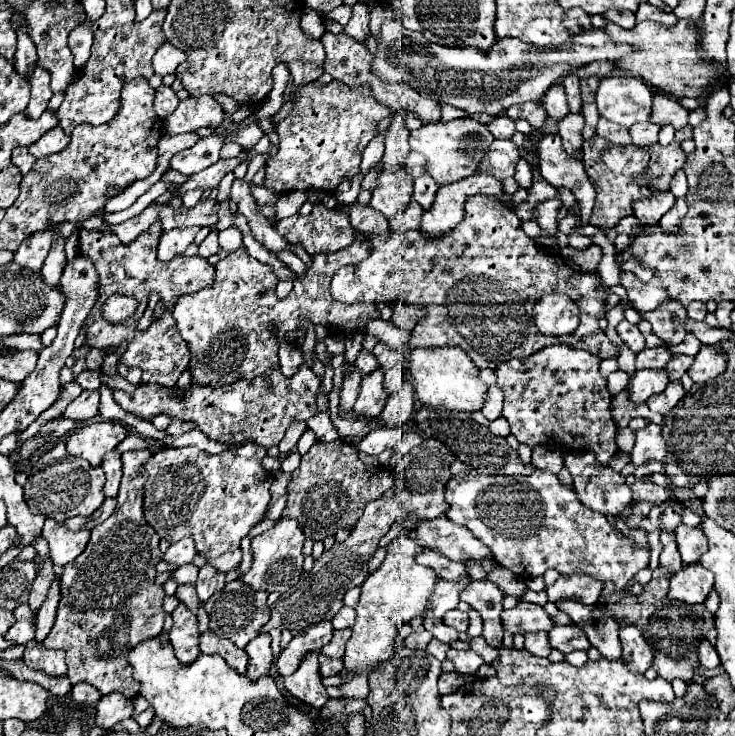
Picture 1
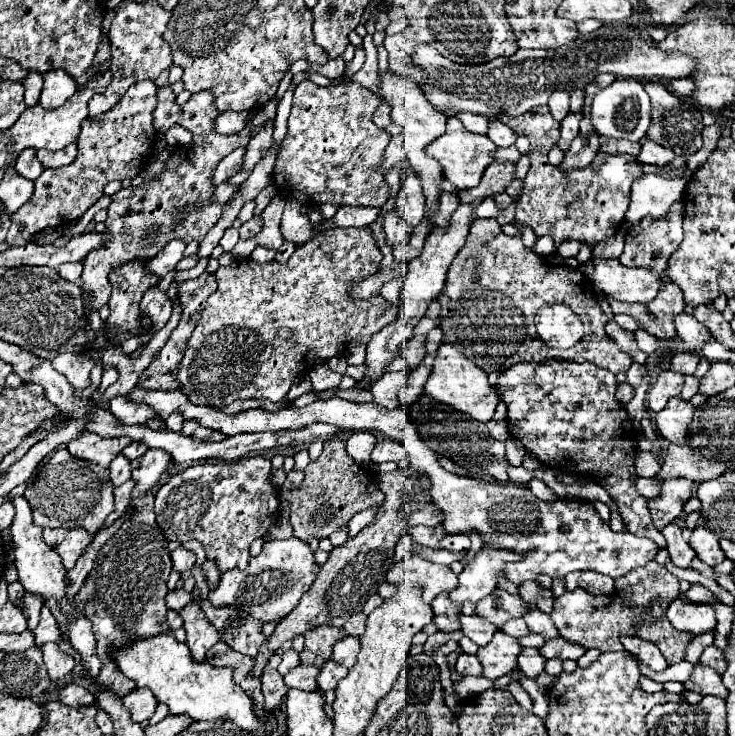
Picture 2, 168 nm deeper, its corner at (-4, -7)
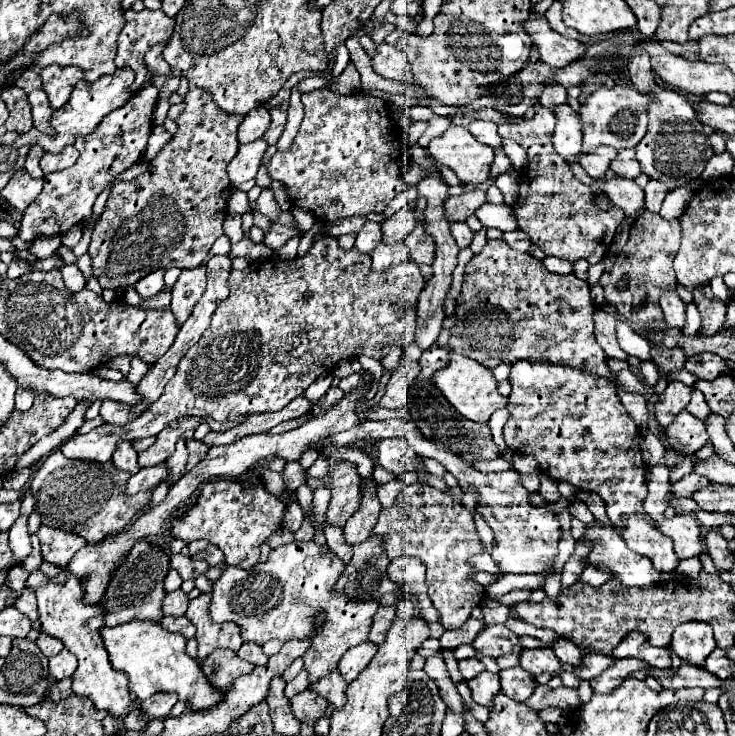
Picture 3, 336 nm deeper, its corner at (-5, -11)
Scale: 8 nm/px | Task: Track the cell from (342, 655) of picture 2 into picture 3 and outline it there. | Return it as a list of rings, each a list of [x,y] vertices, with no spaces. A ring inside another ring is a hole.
[[[369,641],[355,645],[351,651],[347,651],[343,655],[343,659],[339,661],[339,671],[341,671],[343,679],[347,683],[351,683],[369,665],[369,661],[375,657],[375,653],[377,653],[377,645],[369,643]]]

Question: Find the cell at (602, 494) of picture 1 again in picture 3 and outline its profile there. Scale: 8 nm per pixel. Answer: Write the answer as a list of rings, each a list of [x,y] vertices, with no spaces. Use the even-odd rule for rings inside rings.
[[[671,495],[669,505],[671,505],[677,513],[695,513],[700,509],[692,498],[676,498],[673,495]]]

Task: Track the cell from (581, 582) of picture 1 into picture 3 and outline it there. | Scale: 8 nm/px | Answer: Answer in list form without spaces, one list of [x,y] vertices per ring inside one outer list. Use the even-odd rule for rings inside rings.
[[[587,565],[583,575],[581,575],[581,581],[593,585],[593,587],[599,587],[603,585],[607,579],[611,577],[611,571],[609,569],[601,569],[601,567],[595,567],[595,565]]]

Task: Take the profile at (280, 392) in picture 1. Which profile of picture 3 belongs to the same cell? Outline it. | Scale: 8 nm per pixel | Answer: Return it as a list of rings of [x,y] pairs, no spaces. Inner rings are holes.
[[[105,399],[103,405],[101,405],[99,415],[105,419],[105,423],[125,425],[129,421],[129,405],[127,403],[119,403],[119,401]]]

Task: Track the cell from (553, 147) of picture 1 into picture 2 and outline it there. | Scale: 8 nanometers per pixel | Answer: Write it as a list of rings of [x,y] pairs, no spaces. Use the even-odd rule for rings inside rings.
[[[578,135],[572,141],[570,149],[564,153],[564,161],[558,165],[558,169],[568,173],[572,169],[586,167],[590,161],[594,161],[596,153],[598,153],[598,135],[590,135],[590,137]]]

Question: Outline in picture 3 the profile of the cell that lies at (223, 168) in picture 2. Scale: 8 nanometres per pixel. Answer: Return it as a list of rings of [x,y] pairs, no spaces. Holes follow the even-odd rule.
[[[259,139],[259,141],[253,141],[253,143],[247,143],[247,145],[241,145],[241,147],[239,147],[237,155],[235,155],[233,161],[227,165],[227,173],[229,173],[231,185],[237,187],[237,185],[241,185],[243,181],[255,179],[267,147],[269,147],[269,145],[267,145],[265,139]]]

